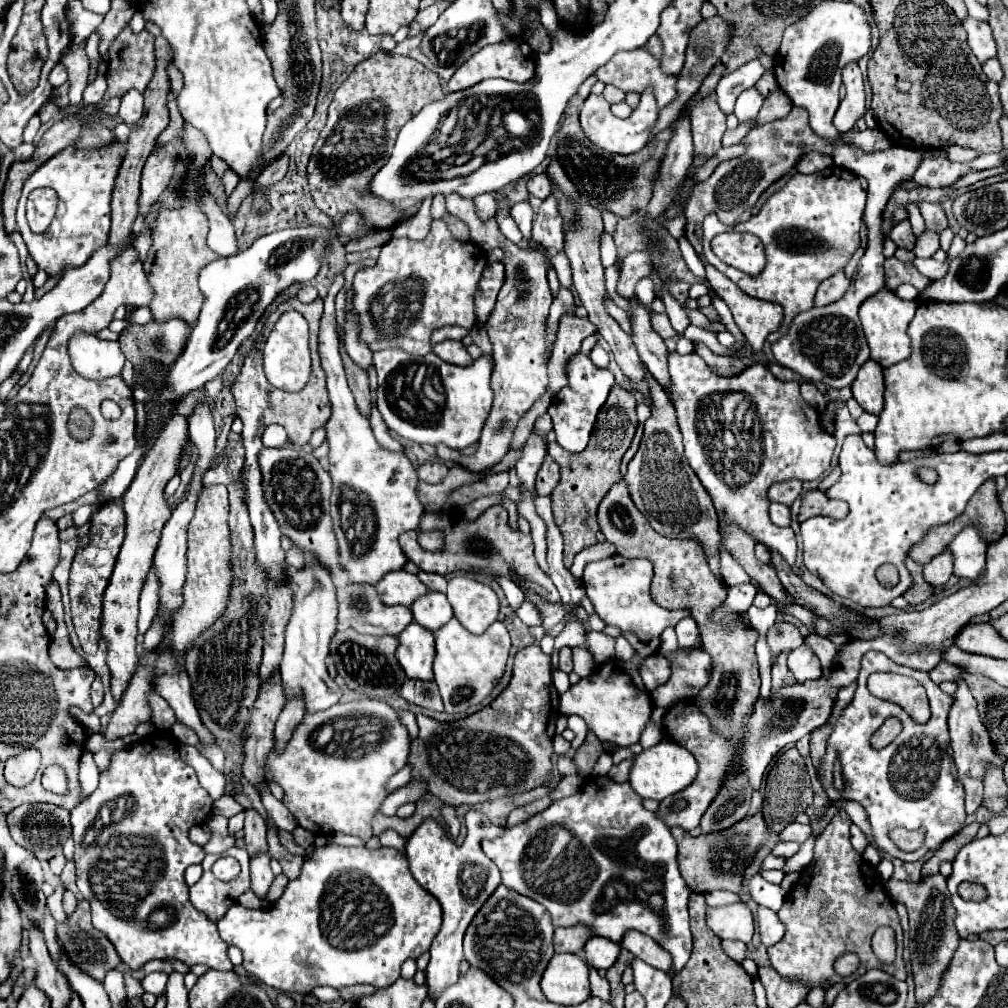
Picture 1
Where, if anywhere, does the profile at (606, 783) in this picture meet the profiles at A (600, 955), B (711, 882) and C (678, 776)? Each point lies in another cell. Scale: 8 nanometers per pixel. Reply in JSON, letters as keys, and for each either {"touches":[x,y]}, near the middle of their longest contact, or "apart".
{"A":{"touches":[606,938]},"B":{"touches":[677,862]},"C":{"touches":[634,791]}}

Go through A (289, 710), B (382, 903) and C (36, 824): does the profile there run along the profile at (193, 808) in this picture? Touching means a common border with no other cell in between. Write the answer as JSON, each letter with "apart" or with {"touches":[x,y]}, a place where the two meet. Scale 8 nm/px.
{"A":"apart","B":{"touches":[219,936]},"C":{"touches":[70,823]}}

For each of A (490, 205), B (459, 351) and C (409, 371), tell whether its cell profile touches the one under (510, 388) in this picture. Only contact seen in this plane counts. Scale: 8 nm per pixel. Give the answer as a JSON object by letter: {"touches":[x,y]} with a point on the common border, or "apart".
{"A":{"touches":[479,215]},"B":"apart","C":{"touches":[491,402]}}

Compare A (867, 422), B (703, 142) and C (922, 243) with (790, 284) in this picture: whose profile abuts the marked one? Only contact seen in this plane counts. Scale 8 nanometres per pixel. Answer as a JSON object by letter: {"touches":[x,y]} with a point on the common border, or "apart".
{"A":"apart","B":"apart","C":"apart"}

